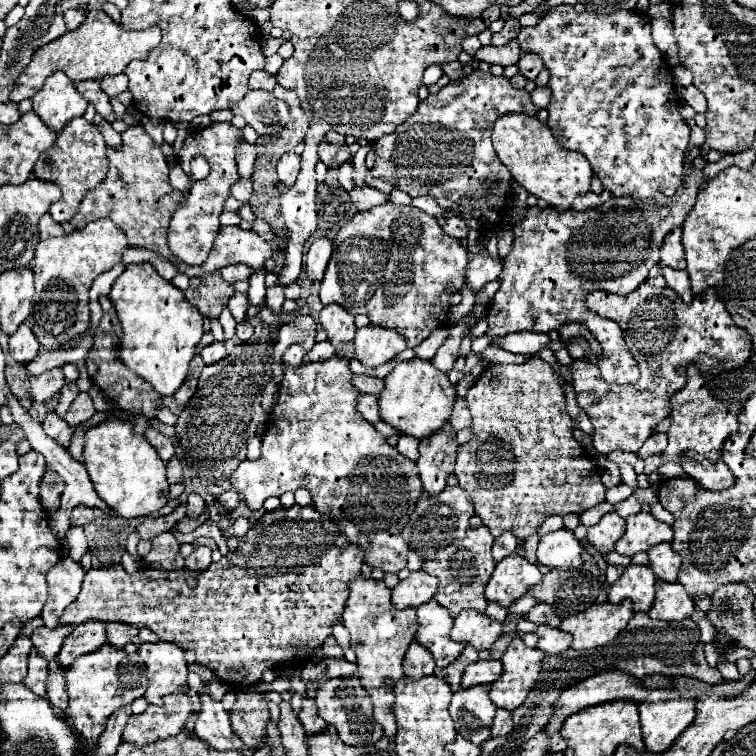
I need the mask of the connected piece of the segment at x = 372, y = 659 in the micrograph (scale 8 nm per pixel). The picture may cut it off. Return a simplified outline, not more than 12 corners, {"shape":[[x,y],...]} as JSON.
{"shape":[[358,575],[342,623],[384,737],[416,611]]}

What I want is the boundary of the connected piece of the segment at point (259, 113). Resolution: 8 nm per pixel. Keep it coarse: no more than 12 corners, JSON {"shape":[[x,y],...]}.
{"shape":[[248,91],[230,109],[258,135],[278,135],[288,105],[268,91]]}

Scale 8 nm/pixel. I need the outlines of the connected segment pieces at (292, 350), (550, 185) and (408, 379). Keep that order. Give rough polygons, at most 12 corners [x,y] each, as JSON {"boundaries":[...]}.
{"boundaries":[[[298,343],[286,349],[284,363],[300,365],[306,351]],[[502,115],[498,159],[558,211],[592,167],[536,115]],[[430,361],[386,375],[380,417],[416,439],[448,423],[456,387]]]}

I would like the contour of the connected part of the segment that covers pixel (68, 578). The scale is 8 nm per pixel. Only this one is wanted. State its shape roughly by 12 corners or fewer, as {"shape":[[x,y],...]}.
{"shape":[[62,557],[48,571],[48,629],[80,593],[82,565]]}

